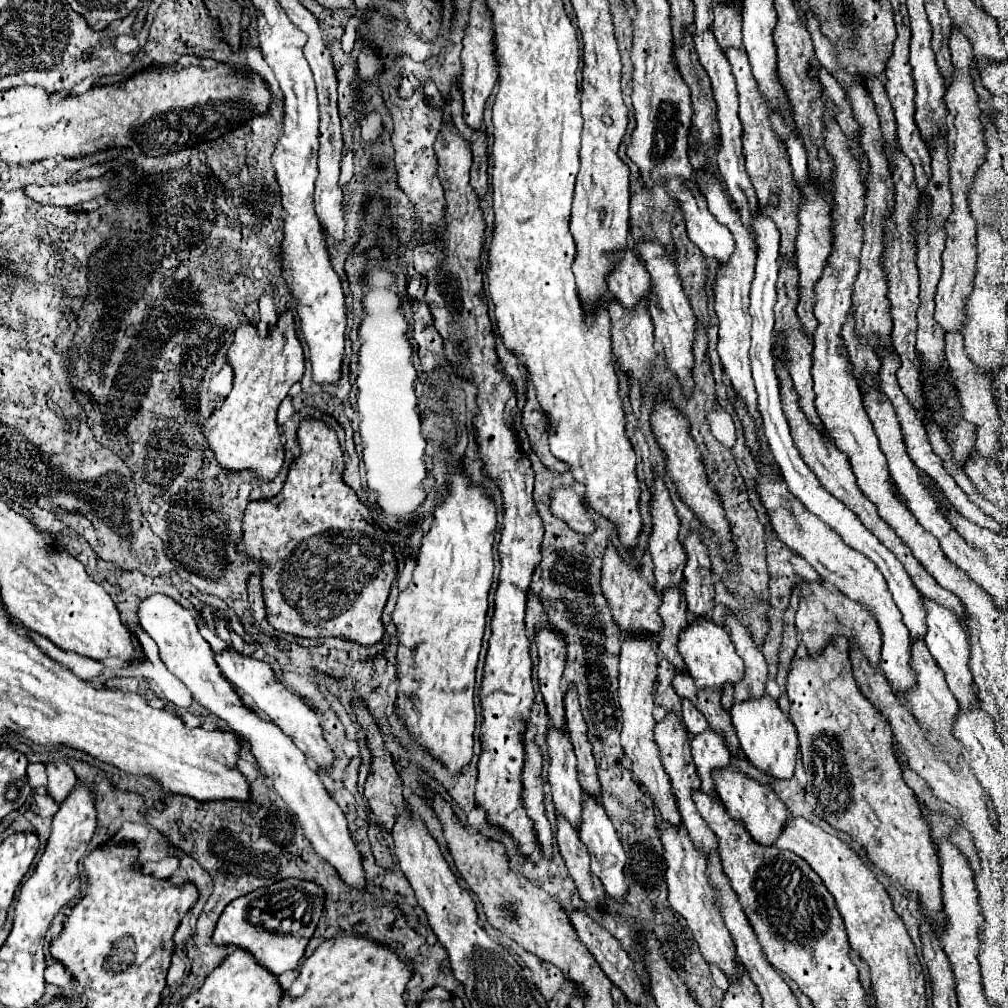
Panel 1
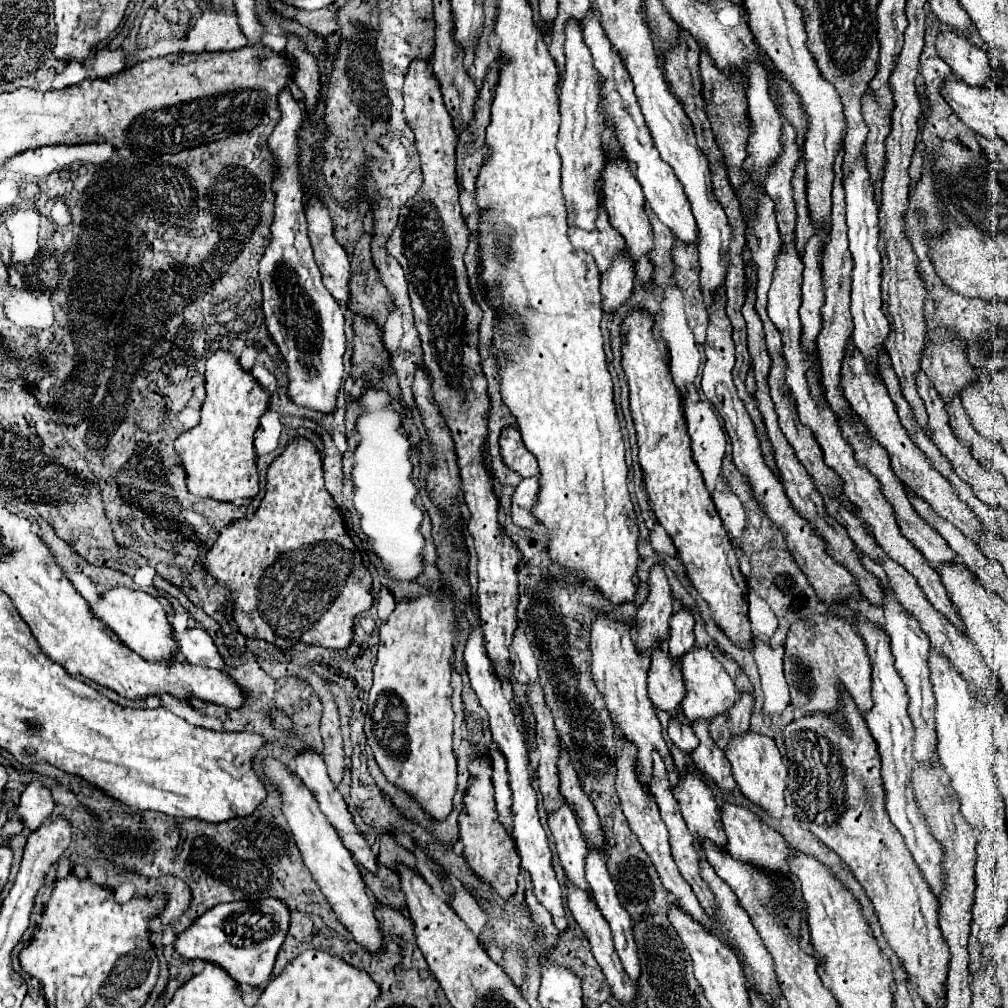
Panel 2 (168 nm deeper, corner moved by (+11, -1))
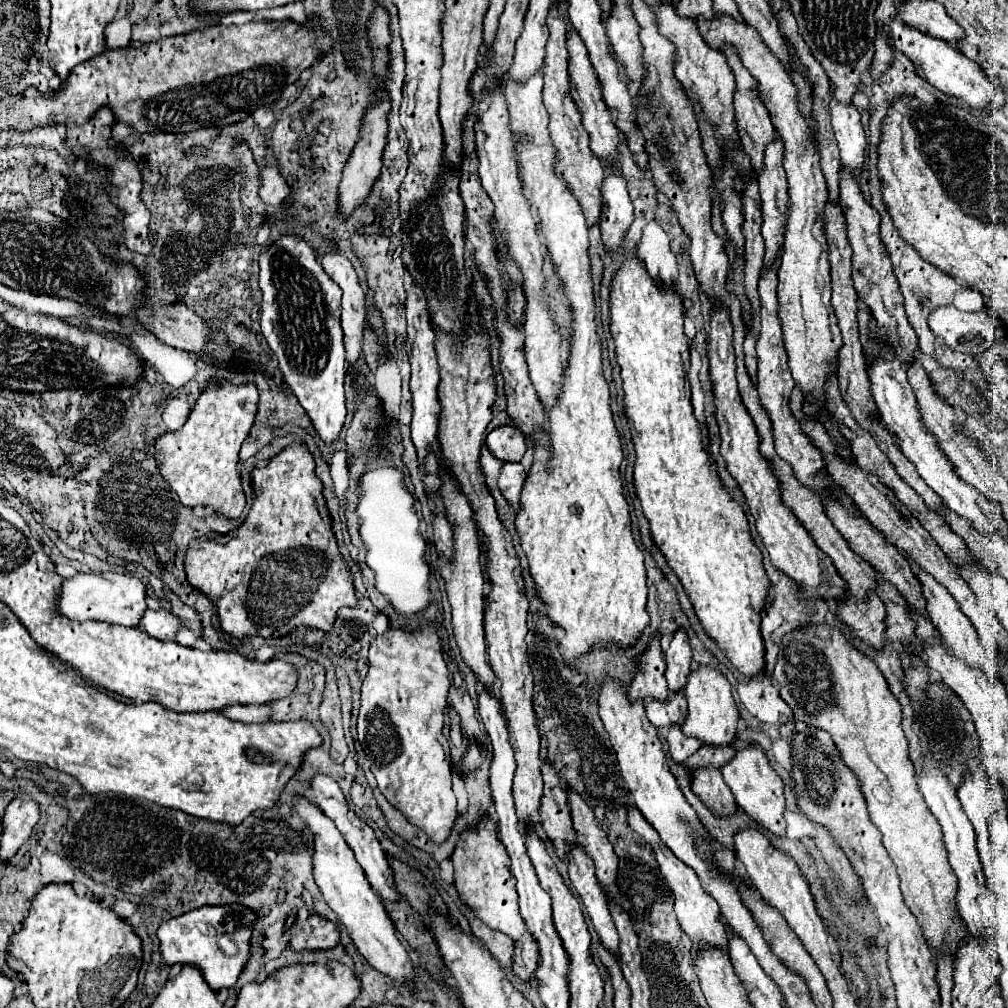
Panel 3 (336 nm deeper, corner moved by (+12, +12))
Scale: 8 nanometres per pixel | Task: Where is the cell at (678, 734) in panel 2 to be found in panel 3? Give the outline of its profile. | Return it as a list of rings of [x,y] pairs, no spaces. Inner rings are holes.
[[[677,725],[669,727],[669,731],[667,731],[667,743],[669,743],[667,755],[669,755],[669,759],[673,763],[685,763],[701,747],[701,743],[697,739],[685,737],[681,733],[681,727],[677,727]]]

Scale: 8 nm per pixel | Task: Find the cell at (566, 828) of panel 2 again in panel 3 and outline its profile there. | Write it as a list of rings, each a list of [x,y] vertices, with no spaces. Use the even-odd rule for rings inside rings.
[[[579,845],[573,847],[567,865],[569,865],[571,883],[575,885],[603,947],[607,947],[607,951],[611,951],[615,957],[619,957],[619,935],[615,931],[607,895],[603,893],[601,885],[597,883],[595,865],[589,861],[587,853]]]

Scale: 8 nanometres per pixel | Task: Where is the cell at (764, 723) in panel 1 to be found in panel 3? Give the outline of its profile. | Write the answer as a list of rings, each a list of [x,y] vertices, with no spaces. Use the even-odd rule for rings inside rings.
[[[751,745],[749,749],[739,749],[737,755],[731,759],[731,763],[721,767],[721,775],[725,783],[729,785],[737,805],[765,831],[783,837],[785,835],[785,797],[783,797],[783,779],[775,773],[771,767],[767,755],[761,751],[759,745]]]

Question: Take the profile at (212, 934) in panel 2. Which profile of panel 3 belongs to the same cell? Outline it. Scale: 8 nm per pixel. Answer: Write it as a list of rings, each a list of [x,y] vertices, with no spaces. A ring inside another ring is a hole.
[[[221,905],[221,907],[199,907],[181,917],[169,919],[161,923],[157,929],[159,953],[165,965],[193,965],[201,971],[205,983],[213,987],[213,991],[229,989],[239,979],[243,965],[249,959],[249,939],[251,927],[255,921],[255,913],[241,905]],[[219,937],[227,937],[235,945],[235,953],[227,955],[219,947]]]

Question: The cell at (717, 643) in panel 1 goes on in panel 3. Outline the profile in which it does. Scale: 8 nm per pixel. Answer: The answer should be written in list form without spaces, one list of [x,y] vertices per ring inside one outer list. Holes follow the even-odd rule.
[[[697,667],[695,671],[691,671],[685,685],[685,697],[689,703],[689,715],[681,727],[685,735],[695,737],[709,747],[729,747],[737,743],[739,709],[731,695],[731,683],[719,671],[711,667]]]

